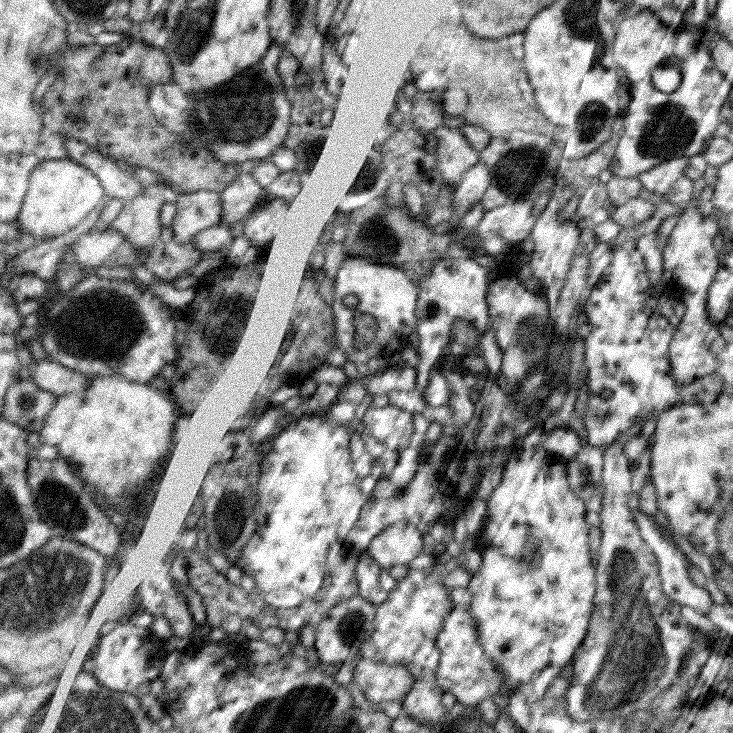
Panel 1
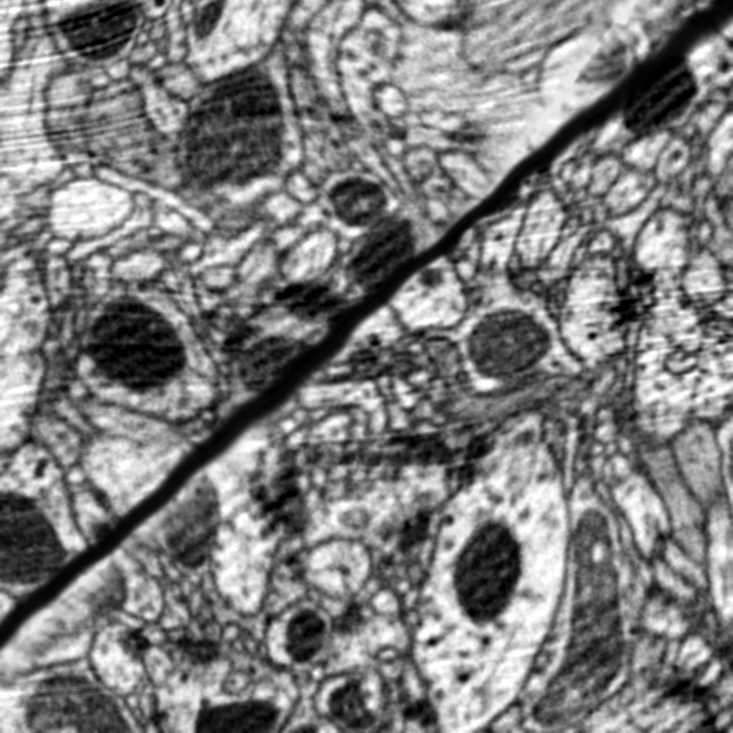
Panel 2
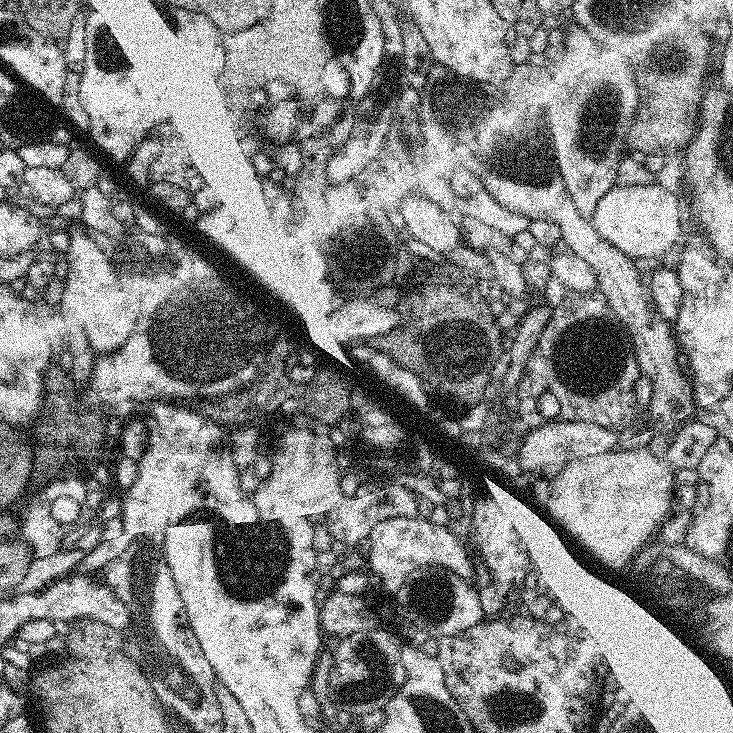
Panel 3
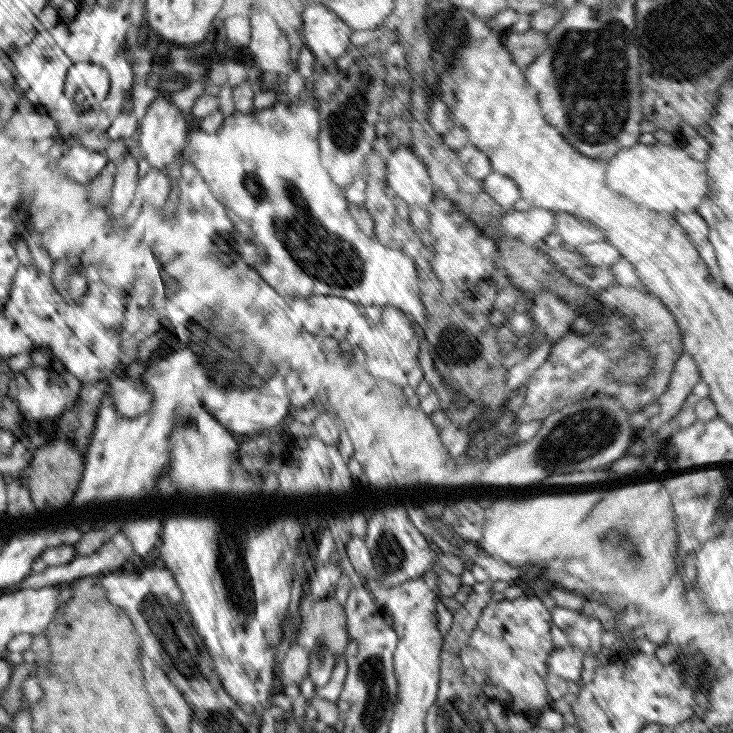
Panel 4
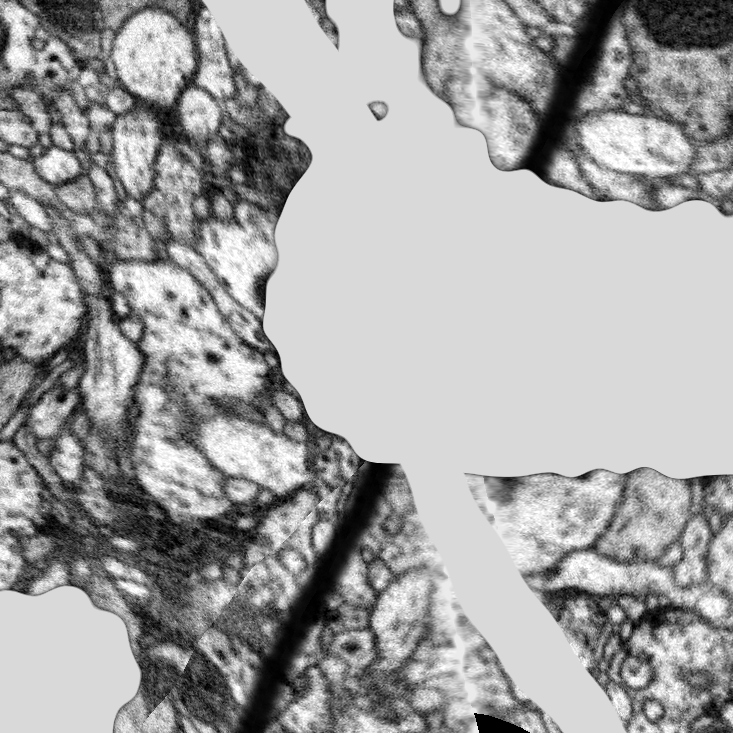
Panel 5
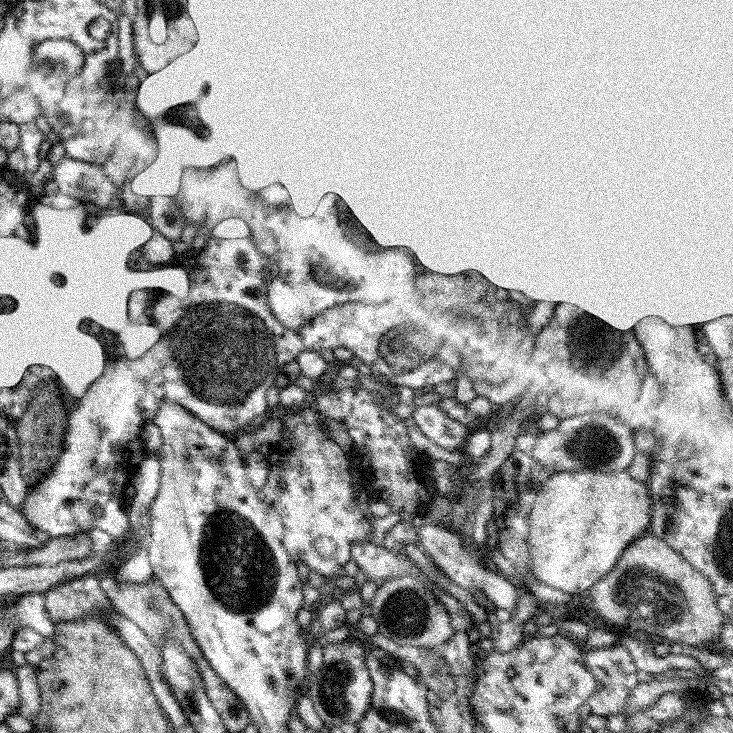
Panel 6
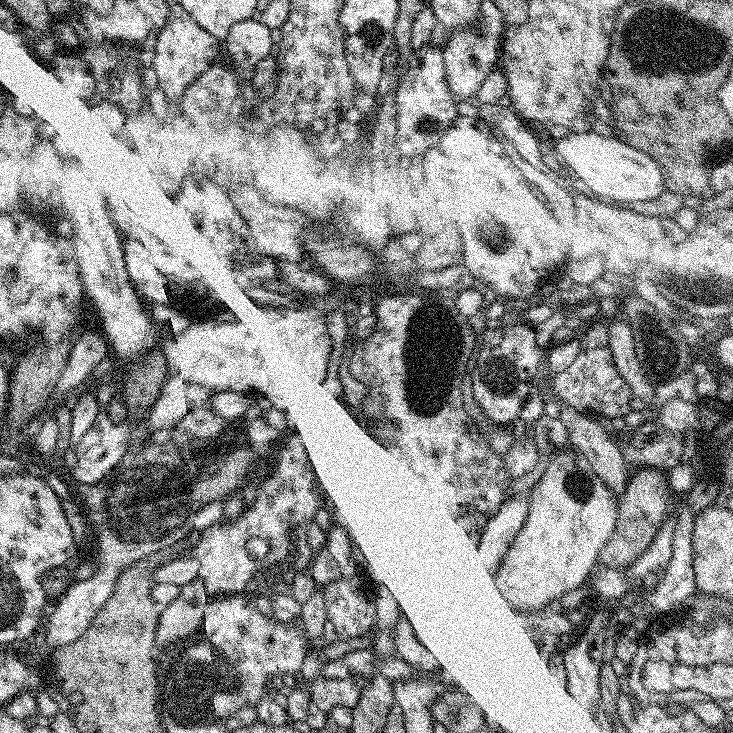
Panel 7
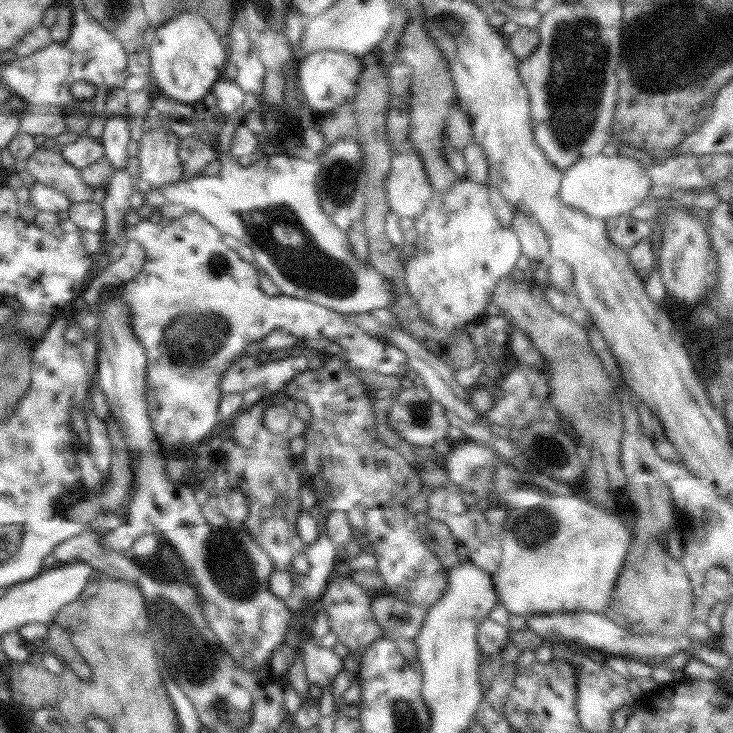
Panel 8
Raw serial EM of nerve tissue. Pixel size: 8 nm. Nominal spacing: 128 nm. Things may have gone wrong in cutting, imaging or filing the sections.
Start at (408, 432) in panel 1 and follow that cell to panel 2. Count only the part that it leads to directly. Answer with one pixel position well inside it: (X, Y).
(333, 429)

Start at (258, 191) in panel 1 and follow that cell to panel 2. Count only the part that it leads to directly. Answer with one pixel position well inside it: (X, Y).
(263, 259)

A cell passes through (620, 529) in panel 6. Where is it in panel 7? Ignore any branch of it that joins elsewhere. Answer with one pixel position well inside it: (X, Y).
(569, 516)

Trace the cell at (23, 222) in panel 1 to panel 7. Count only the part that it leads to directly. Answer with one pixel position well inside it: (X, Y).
(607, 166)

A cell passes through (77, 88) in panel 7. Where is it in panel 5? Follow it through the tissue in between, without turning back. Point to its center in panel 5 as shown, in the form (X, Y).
(15, 128)

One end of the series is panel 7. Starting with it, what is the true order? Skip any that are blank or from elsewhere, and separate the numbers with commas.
7, 5, 8, 4, 6, 3, 2, 1

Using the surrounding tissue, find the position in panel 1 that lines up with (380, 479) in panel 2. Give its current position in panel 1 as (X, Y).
(428, 478)

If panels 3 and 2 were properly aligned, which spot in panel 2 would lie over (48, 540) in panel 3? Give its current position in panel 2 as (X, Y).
(645, 510)

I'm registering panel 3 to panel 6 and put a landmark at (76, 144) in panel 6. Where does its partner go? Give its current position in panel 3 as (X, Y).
(31, 146)

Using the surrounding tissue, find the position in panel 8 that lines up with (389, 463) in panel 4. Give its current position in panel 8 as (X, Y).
(346, 433)

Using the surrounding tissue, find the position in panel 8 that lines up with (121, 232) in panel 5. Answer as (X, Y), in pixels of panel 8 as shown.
(128, 199)

